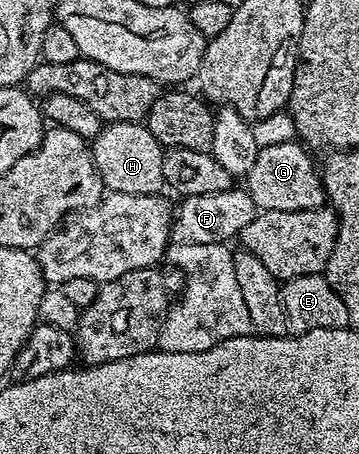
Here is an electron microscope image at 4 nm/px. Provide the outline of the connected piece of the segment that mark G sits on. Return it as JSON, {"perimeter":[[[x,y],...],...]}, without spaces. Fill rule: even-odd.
{"perimeter":[[[296,139],[286,143],[274,143],[260,150],[258,159],[254,159],[254,165],[250,167],[246,178],[247,191],[254,199],[257,210],[306,211],[321,208],[325,204],[324,187],[317,162],[316,165],[312,162],[307,151],[309,152]]]}

